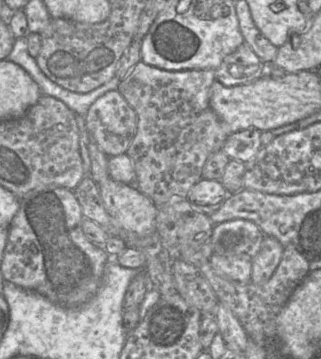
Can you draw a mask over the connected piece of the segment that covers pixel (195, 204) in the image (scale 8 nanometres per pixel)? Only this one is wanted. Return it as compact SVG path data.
M200 179L190 190L187 200L191 206L206 215L218 210L229 193L218 180Z

